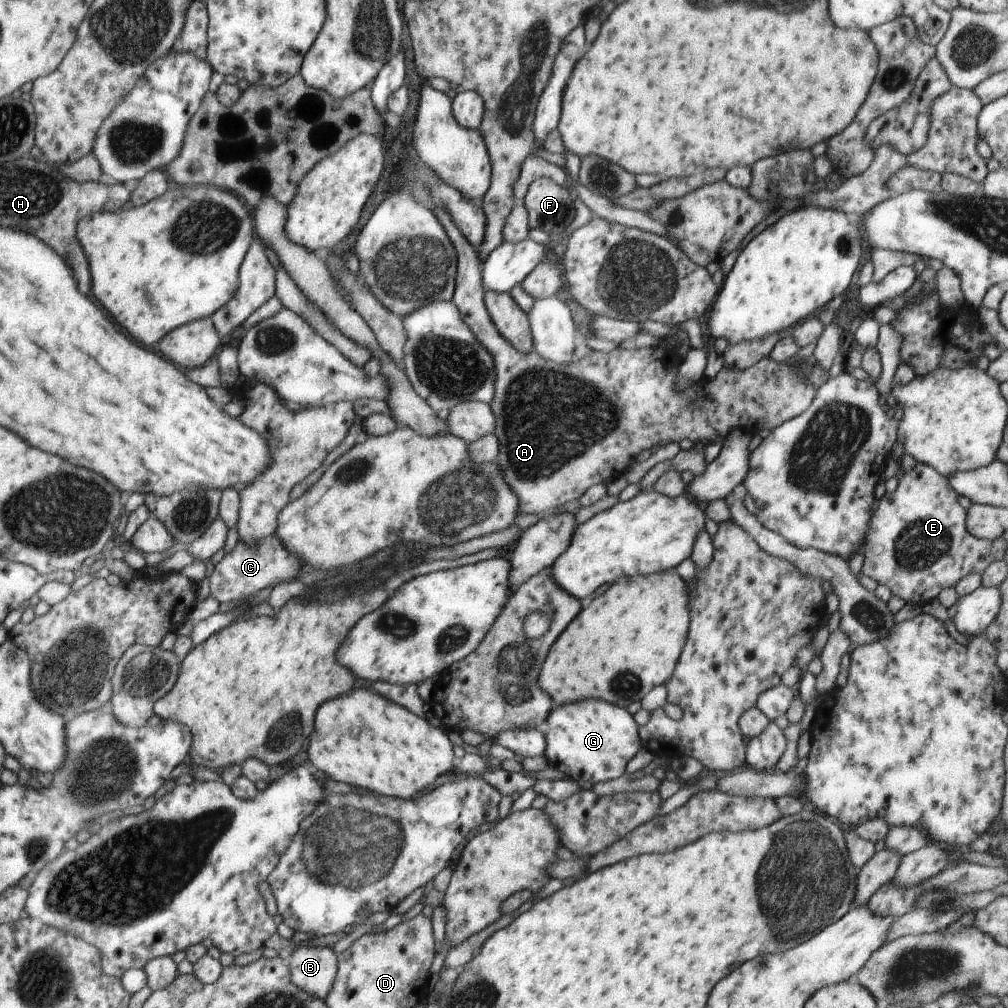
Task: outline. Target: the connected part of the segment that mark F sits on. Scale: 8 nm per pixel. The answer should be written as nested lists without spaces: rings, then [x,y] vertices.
[[[538,177],[531,182],[523,202],[528,211],[530,230],[543,230],[548,235],[562,234],[576,218],[569,190],[548,177]]]

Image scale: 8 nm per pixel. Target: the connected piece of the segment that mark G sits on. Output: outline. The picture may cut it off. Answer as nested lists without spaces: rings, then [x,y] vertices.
[[[586,699],[575,703],[556,705],[548,713],[546,722],[549,730],[545,734],[547,747],[545,756],[550,765],[566,774],[568,780],[590,781],[593,785],[601,780],[612,780],[624,776],[626,764],[636,756],[636,752],[643,746],[638,736],[639,726],[633,715],[624,708],[618,708],[616,704],[608,704],[604,700]]]

